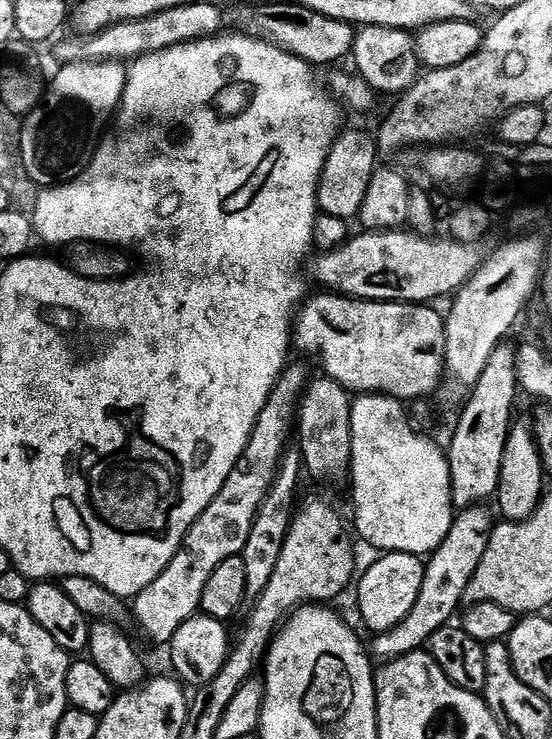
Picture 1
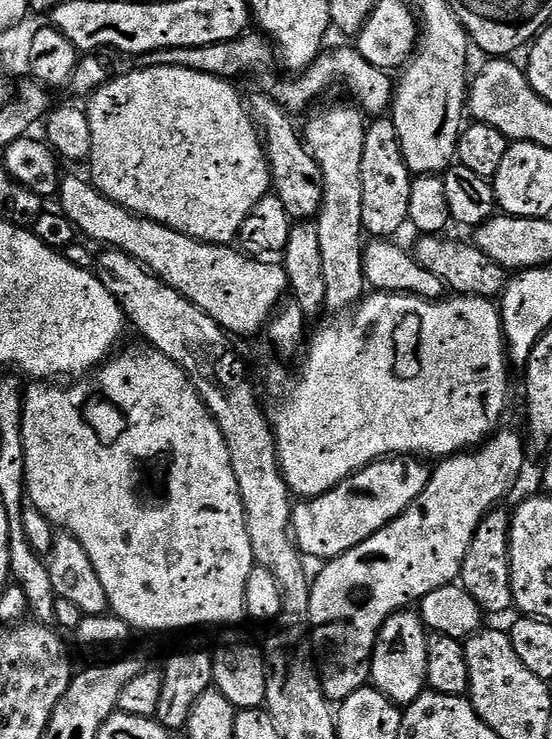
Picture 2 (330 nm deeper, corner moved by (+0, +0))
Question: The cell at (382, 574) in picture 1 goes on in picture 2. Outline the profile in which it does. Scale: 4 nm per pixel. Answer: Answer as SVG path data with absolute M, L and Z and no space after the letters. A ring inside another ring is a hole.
M412 610L392 613L376 636L370 661L371 683L382 694L386 694L397 706L407 706L425 691L428 675L426 674L426 646L429 633L423 620Z

